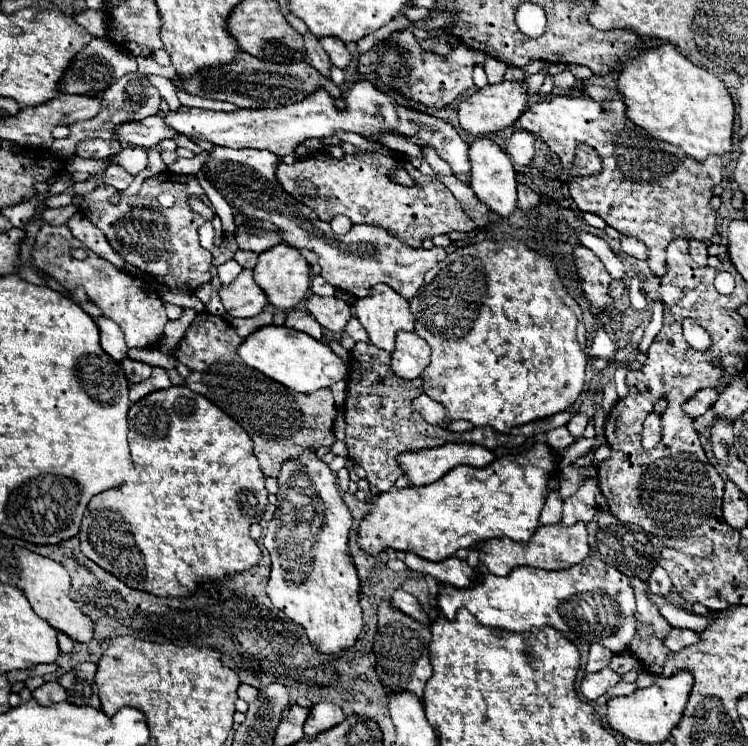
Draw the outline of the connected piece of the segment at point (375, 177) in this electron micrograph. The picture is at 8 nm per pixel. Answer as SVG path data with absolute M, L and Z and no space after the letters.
M313 152L307 158L295 160L291 166L281 162L277 166L277 178L291 196L313 208L321 220L331 222L333 216L345 214L353 224L383 226L393 238L407 246L421 248L423 240L431 240L437 234L449 234L451 230L471 232L475 228L459 200L439 178L421 174L409 162L405 162L403 168L411 174L415 182L413 186L403 186L391 180L391 172L397 170L397 164L389 156L359 152L345 154L337 160L323 152Z

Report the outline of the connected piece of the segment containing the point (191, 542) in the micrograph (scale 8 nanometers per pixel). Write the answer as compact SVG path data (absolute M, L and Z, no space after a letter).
M169 386L167 390L155 390L153 394L147 394L141 398L141 402L131 404L129 408L129 446L131 446L131 456L135 462L135 468L139 470L139 482L137 484L125 484L119 488L105 490L97 496L91 498L83 524L79 530L79 540L81 540L81 552L91 558L95 564L99 564L103 570L109 570L117 578L121 578L127 586L151 592L155 596L183 596L195 592L197 584L203 580L219 580L225 574L233 572L243 572L255 566L261 560L261 550L257 542L249 536L249 526L261 520L261 514L265 512L267 504L267 490L265 490L265 474L259 468L259 462L253 454L253 440L233 418L229 418L219 406L209 402L205 396L189 390L187 386Z

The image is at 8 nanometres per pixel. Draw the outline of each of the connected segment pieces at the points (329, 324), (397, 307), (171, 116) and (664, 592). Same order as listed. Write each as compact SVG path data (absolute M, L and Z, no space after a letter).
M309 296L305 300L305 308L311 312L311 316L329 332L341 334L347 326L347 322L353 318L353 310L347 302L339 298L321 298L321 296Z
M373 286L371 294L357 298L353 306L357 320L369 334L369 340L381 350L393 352L395 334L399 330L413 332L415 318L409 310L409 302L401 298L401 294L397 294L391 286Z
M359 80L349 90L341 94L345 98L345 110L337 110L333 106L333 98L325 94L325 90L317 90L313 98L305 98L301 102L281 106L281 108L265 108L265 110L249 110L239 108L235 112L211 112L201 108L187 108L181 106L179 110L169 110L163 114L167 126L175 132L193 138L193 140L207 140L213 144L229 146L229 148L257 148L269 150L277 156L295 154L297 146L303 144L307 138L329 138L337 132L355 132L361 136L375 136L375 134L399 134L413 142L413 138L429 138L429 134L441 134L445 142L433 142L437 154L451 166L453 174L469 174L469 158L467 158L467 144L461 140L457 130L441 118L435 118L425 112L417 110L397 110L397 104L391 94L379 90L371 80Z
M657 566L653 570L653 574L649 576L649 590L655 594L655 596L663 596L663 598L669 598L669 594L673 592L673 584L669 580L669 576L665 574L665 570L661 566Z

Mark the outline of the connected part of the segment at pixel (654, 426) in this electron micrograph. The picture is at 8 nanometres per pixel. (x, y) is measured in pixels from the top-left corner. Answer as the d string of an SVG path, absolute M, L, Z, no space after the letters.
M659 402L659 404L655 406L655 412L651 412L651 414L645 418L645 434L643 434L645 438L641 438L645 450L655 448L657 442L661 440L661 422L659 422L659 414L657 414L657 412L661 412L663 408L665 408L665 404Z

